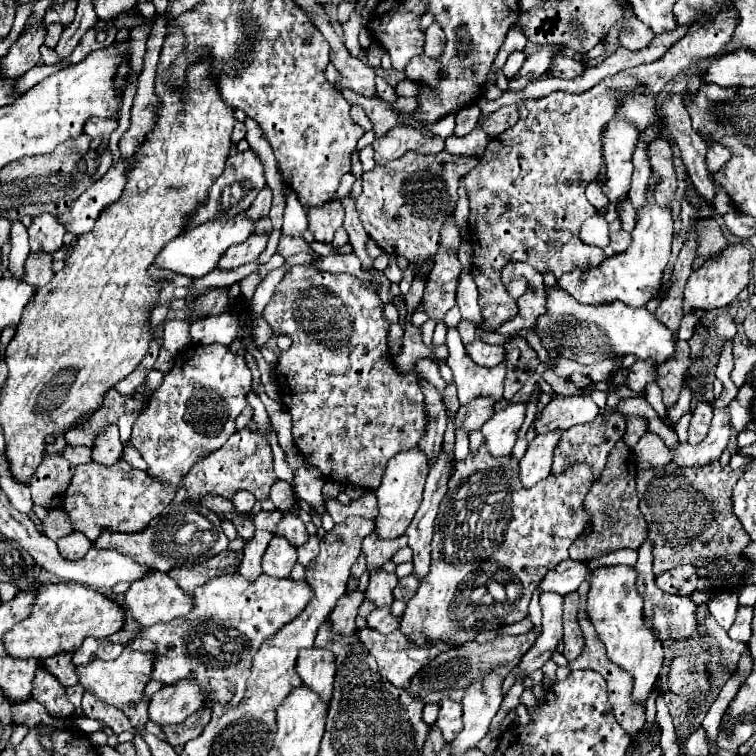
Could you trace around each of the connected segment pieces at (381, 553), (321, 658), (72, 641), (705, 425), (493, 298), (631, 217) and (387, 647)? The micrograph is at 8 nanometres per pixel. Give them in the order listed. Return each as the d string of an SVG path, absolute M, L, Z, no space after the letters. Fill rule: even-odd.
M369 534L367 538L363 538L363 546L361 552L365 554L367 560L367 572L371 570L381 570L385 562L391 560L391 556L407 546L407 536L397 538L397 540L379 540L377 534Z
M309 648L301 650L297 658L297 674L301 676L303 684L307 688L315 690L327 704L331 704L333 698L333 680L335 680L335 656L329 650L321 648Z
M73 582L43 584L39 588L39 594L35 594L31 614L23 622L15 624L3 636L3 642L11 658L43 660L59 652L77 650L81 642L89 636L95 640L103 640L121 630L121 626L123 626L123 610L105 594Z
M699 402L693 408L693 416L691 416L691 424L689 424L689 442L693 446L703 442L703 438L707 436L709 428L711 428L711 418L713 418L713 406L709 402Z
M719 12L715 18L703 18L695 22L689 32L675 42L663 58L643 64L631 70L621 70L619 74L605 78L591 90L583 94L567 94L567 92L551 92L543 98L525 98L517 102L519 108L519 122L505 130L503 134L489 140L485 154L475 170L463 176L463 184L467 190L467 196L471 200L471 214L469 214L469 230L471 230L471 244L473 257L471 276L479 290L479 306L485 322L481 328L493 330L501 326L503 322L511 320L517 314L517 304L509 296L507 288L501 282L501 270L507 262L525 262L533 266L537 272L545 274L545 270L551 270L555 278L561 278L563 274L572 272L575 268L591 270L597 264L605 260L605 254L597 246L587 246L579 238L581 224L593 216L597 210L595 206L585 198L587 184L597 176L601 166L601 132L607 126L607 122L615 116L615 98L613 90L639 90L641 84L647 84L651 94L659 94L665 84L669 84L679 72L693 66L693 62L705 60L709 56L717 56L723 46L729 42L735 28L735 16L727 12Z
M629 200L623 202L623 206L621 206L621 210L619 210L619 218L621 218L621 222L623 222L623 230L633 232L635 222L637 222L637 214L635 214L635 208L629 204Z
M361 628L361 630L357 630L357 636L359 636L359 640L365 644L365 648L371 652L371 656L377 660L379 674L381 674L383 678L387 678L387 680L389 680L393 686L397 686L397 688L407 686L407 682L421 670L421 666L425 666L431 658L439 656L441 652L449 650L449 646L445 646L445 644L441 644L441 642L431 642L429 646L419 648L419 646L411 644L409 638L405 638L399 630L397 630L397 634L381 636L379 632L375 632L375 630L371 630L371 628Z

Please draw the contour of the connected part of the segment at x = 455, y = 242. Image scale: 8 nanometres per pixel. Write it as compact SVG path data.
M449 216L447 222L443 224L443 230L441 230L441 246L447 246L447 250L449 248L457 250L459 244L461 244L461 234L459 234L459 230L455 226L453 216Z

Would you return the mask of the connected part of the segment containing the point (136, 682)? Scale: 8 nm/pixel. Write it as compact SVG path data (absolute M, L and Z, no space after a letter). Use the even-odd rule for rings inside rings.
M123 650L123 654L117 660L105 662L105 660L93 660L85 666L77 666L77 676L79 684L83 686L85 692L91 692L95 698L119 708L125 712L125 716L131 720L135 730L145 730L145 724L149 720L147 716L147 706L149 700L143 696L143 688L149 682L149 674L153 670L153 656L145 652L135 652L135 650Z

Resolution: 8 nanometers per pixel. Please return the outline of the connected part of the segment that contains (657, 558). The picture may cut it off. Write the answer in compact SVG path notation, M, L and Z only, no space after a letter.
M671 462L655 470L637 470L639 508L645 514L649 538L653 540L655 576L677 564L693 564L695 558L719 562L721 578L729 574L743 576L747 566L743 548L749 544L749 536L731 508L731 490L741 474L743 468L721 468L719 462L703 468L681 468Z

